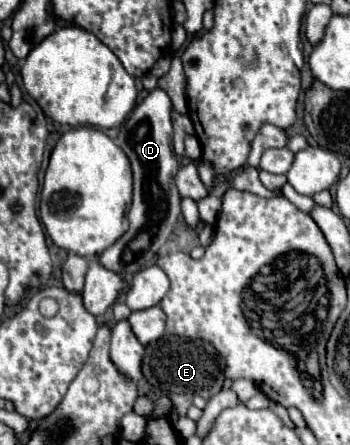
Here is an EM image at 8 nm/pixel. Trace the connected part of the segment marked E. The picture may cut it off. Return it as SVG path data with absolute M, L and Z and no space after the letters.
M162 336L160 340L146 346L146 354L142 360L144 378L154 384L154 390L160 394L198 394L204 400L212 398L224 388L224 368L226 362L216 352L210 342L204 340L188 340L178 336Z

